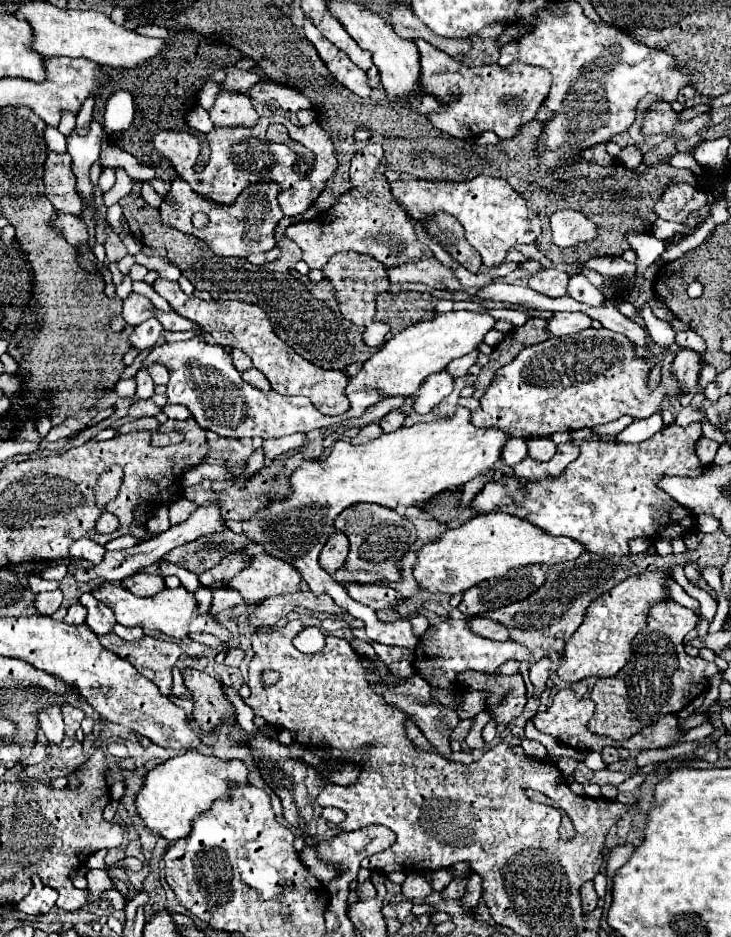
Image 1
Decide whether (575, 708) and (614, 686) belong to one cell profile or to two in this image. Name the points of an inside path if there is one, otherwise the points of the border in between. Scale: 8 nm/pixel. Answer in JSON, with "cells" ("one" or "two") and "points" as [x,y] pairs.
{"cells":"two","points":[[590,698],[595,703],[595,710],[588,722],[589,731],[595,735],[610,737],[618,743]]}

